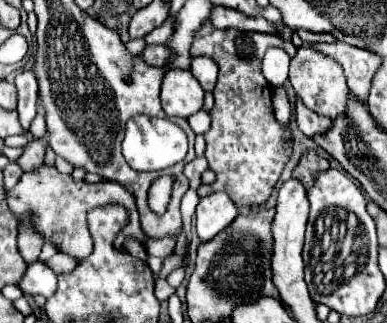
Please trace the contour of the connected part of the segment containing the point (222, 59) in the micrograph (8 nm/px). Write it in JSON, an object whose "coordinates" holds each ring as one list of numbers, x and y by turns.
{"coordinates":[[204,22,200,30,194,34,190,54,192,56,210,56,218,68,218,82,214,88,214,108,212,128,204,134,206,138,206,160,210,170,214,170,216,180,210,186,200,186,198,194,208,196,212,192,224,190,236,206,262,206,285,164,292,154,291,131,282,126,270,112,272,86,260,72,260,62,264,52,270,46,278,46,286,50,290,56,296,54,296,48,290,40,284,40,276,34,260,34,260,32,240,32,240,30,220,30,210,22]]}

